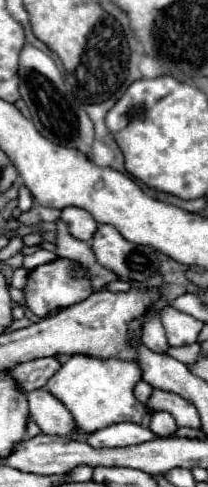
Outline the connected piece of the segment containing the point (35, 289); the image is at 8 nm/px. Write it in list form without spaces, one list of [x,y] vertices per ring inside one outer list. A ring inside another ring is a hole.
[[[56,258],[54,262],[38,266],[30,272],[24,294],[28,308],[36,316],[44,318],[50,310],[78,304],[94,292],[88,278],[72,276],[72,264],[74,260]]]

